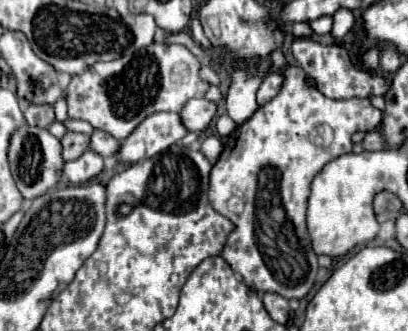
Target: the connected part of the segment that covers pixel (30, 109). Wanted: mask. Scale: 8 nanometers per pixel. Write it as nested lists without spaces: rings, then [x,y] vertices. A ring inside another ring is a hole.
[[[29,104],[25,110],[25,120],[31,126],[41,126],[45,128],[55,120],[55,112],[51,104]]]

